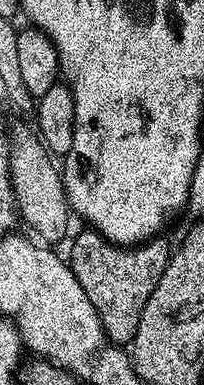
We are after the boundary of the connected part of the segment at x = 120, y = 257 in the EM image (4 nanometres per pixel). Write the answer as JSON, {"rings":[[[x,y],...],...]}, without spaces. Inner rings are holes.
{"rings":[[[83,229],[83,232],[73,239],[70,240],[71,259],[69,255],[73,277],[81,281],[81,289],[85,289],[85,294],[93,303],[93,309],[101,319],[105,334],[114,343],[130,344],[141,321],[141,309],[145,309],[149,293],[153,293],[157,281],[161,281],[161,273],[165,273],[169,246],[167,247],[163,237],[149,239],[138,245],[111,243],[94,229]]]}

